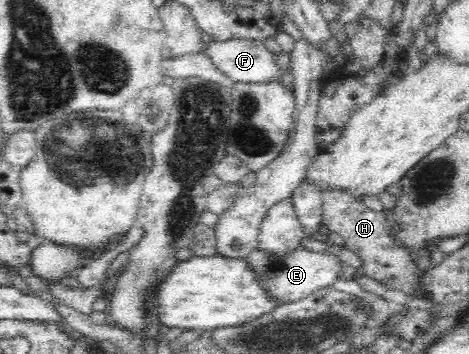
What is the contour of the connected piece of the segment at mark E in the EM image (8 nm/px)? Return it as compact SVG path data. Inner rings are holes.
M298 247L290 254L276 257L274 254L254 249L246 258L253 268L256 277L262 281L262 287L268 289L268 293L285 303L301 300L310 296L316 290L330 287L342 277L342 261L336 255L325 254L324 251L314 252Z

